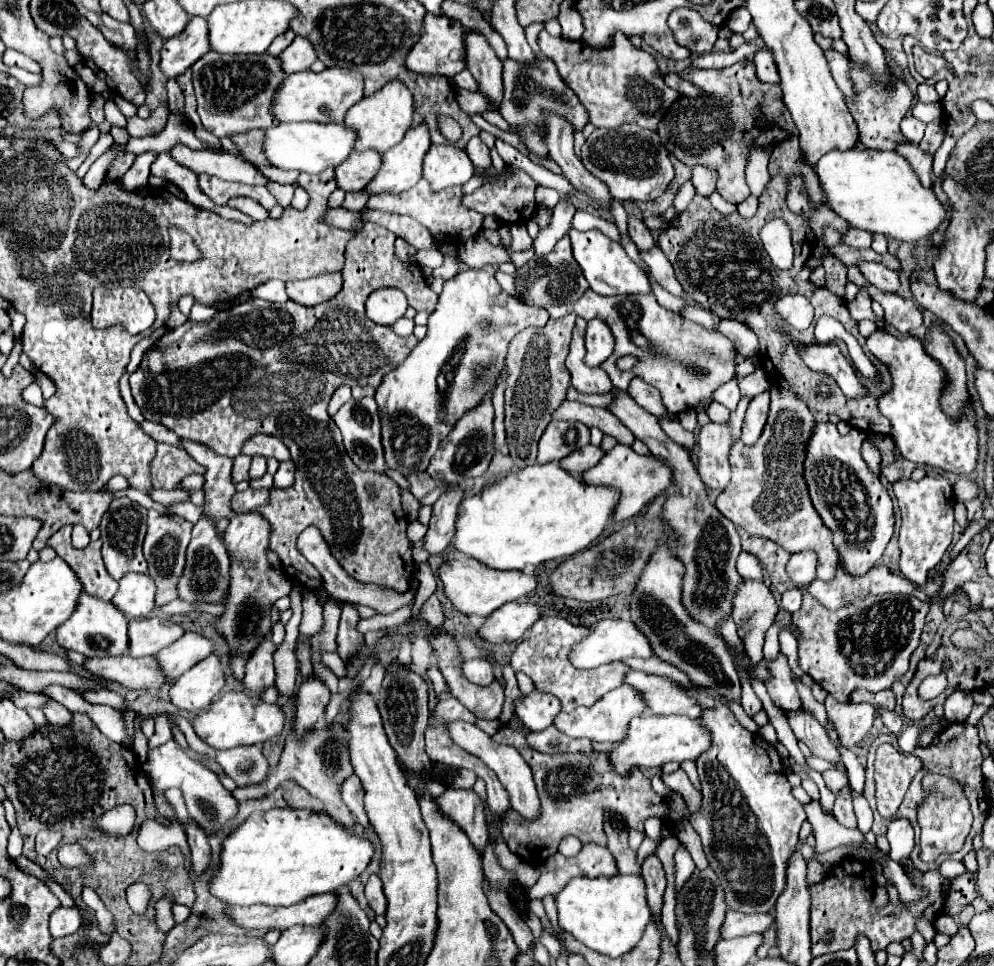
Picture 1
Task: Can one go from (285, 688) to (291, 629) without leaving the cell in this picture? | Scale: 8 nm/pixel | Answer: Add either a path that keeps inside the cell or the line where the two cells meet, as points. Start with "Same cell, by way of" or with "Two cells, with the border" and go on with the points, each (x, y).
Same cell, by way of (285, 658)

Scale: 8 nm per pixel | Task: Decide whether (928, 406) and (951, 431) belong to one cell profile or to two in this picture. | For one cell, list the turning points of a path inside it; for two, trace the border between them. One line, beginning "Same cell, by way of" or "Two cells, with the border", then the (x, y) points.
Same cell, by way of (933, 420)

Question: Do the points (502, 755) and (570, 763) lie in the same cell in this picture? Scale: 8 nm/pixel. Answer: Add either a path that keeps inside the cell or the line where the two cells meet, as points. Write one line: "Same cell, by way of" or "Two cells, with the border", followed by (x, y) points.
Two cells, with the border (492, 737), (492, 740), (500, 744), (516, 748), (531, 768), (533, 783), (535, 783), (541, 802), (541, 816), (533, 822), (521, 820)

